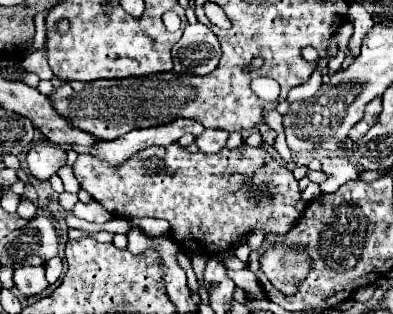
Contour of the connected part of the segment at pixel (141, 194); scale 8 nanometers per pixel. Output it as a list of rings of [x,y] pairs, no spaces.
[[[173,143],[169,147],[147,147],[127,159],[121,167],[107,167],[105,161],[95,159],[93,155],[79,155],[73,171],[81,189],[99,201],[113,217],[157,217],[169,221],[171,239],[191,255],[213,257],[213,253],[225,253],[253,231],[261,231],[265,237],[285,237],[301,217],[297,203],[303,197],[297,179],[291,169],[277,163],[263,147],[241,145],[233,151],[221,149],[219,153],[203,155],[187,153],[179,143]]]

